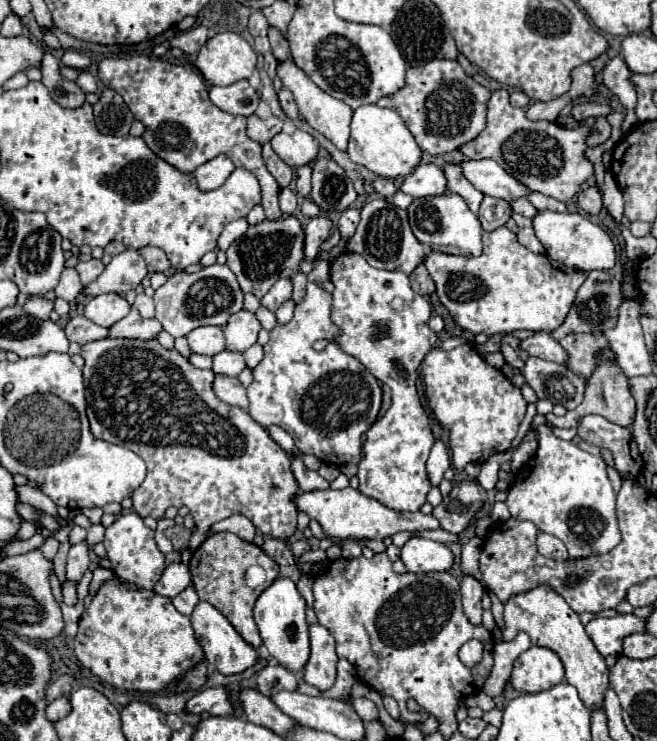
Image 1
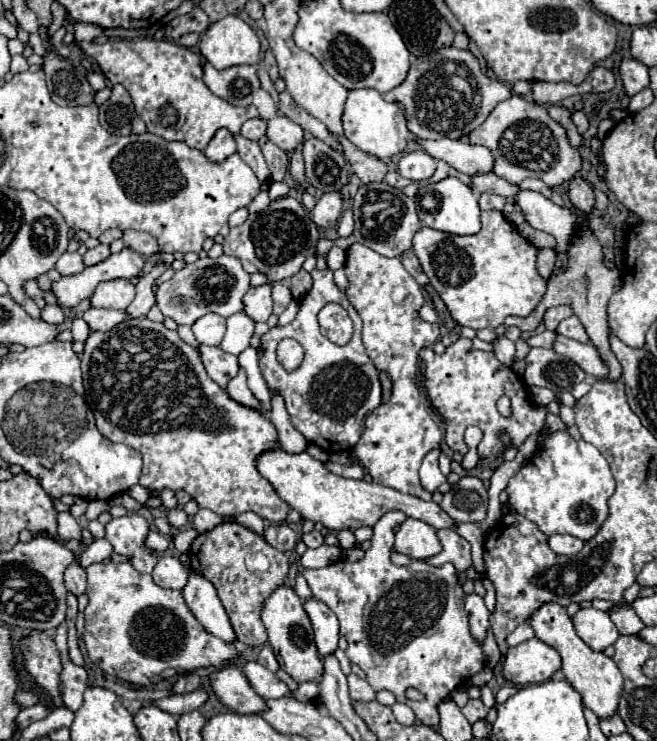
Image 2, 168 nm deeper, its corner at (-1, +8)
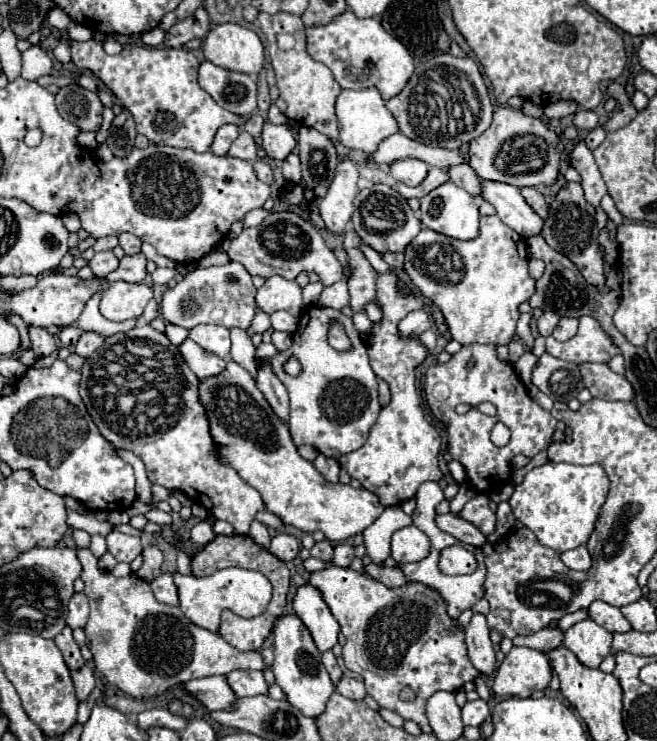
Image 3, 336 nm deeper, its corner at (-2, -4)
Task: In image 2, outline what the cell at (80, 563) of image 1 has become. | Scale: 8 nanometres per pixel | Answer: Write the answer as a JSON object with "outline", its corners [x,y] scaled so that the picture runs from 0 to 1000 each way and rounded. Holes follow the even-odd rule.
{"outline":[[[116,750],[116,756],[104,764],[104,769],[97,772],[97,783],[100,783],[100,794],[122,804],[131,799],[131,769],[122,764],[122,753]]]}

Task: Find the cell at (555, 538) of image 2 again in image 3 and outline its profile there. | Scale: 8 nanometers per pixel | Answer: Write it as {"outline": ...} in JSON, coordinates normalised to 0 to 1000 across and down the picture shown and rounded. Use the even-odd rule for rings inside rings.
{"outline":[[[878,737],[872,742],[863,742],[854,748],[854,756],[869,769],[896,769],[900,767],[900,748],[893,745],[893,737]]]}

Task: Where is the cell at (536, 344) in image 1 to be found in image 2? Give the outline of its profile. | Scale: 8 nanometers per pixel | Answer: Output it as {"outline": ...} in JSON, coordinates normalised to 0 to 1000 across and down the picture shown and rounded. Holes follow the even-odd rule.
{"outline":[[[846,453],[840,470],[849,478],[855,478],[855,480],[868,483],[871,489],[877,489],[892,505],[904,507],[907,513],[922,510],[925,497],[919,494],[919,489],[913,486],[913,480],[910,480],[910,475],[907,475],[907,470],[901,464],[883,464],[883,462],[868,459],[861,453]]]}

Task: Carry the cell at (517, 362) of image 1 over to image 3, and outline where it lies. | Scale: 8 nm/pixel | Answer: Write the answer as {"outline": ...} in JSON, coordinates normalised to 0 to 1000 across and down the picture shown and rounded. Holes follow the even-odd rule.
{"outline":[[[903,426],[881,429],[881,448],[863,462],[851,462],[842,453],[833,456],[833,475],[866,489],[918,489],[945,478],[945,470],[933,464],[933,456],[915,443]]]}

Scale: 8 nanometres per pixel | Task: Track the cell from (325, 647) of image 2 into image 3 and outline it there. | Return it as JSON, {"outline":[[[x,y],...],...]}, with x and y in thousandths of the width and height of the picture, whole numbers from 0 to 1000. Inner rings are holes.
{"outline":[[[464,788],[452,794],[446,807],[446,826],[473,853],[473,861],[489,880],[504,877],[513,869],[516,839],[507,834],[501,818],[479,791]]]}

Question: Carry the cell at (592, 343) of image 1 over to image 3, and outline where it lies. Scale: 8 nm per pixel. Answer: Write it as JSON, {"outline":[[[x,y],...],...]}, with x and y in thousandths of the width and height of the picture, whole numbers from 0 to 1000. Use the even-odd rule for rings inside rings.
{"outline":[[[854,429],[848,443],[842,445],[842,456],[845,459],[866,459],[866,453],[872,453],[872,448],[878,448],[878,429]]]}

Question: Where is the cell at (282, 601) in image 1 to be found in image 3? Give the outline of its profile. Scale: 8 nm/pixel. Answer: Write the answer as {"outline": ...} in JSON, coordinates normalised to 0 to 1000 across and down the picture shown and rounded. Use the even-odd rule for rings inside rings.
{"outline":[[[437,829],[428,837],[422,837],[416,858],[419,858],[419,864],[416,864],[419,893],[416,893],[412,904],[419,907],[419,920],[434,934],[437,945],[452,958],[461,961],[461,966],[470,966],[470,969],[489,966],[495,961],[501,939],[510,934],[510,926],[501,915],[495,899],[489,896],[489,880],[482,877],[470,850],[449,829]]]}

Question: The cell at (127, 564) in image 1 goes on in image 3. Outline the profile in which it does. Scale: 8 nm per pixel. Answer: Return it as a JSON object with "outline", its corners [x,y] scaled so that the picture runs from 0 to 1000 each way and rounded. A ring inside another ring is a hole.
{"outline":[[[169,718],[163,723],[163,740],[178,758],[202,758],[218,742],[209,723],[193,723],[184,718]]]}

